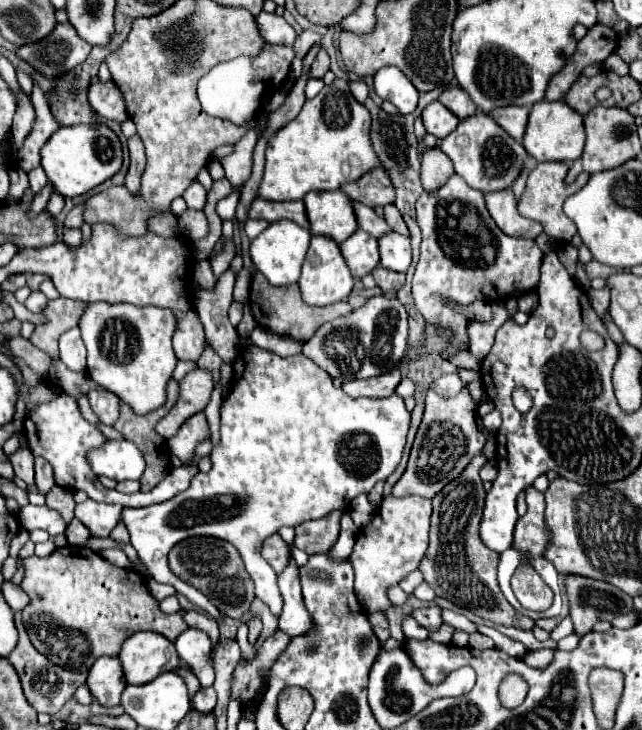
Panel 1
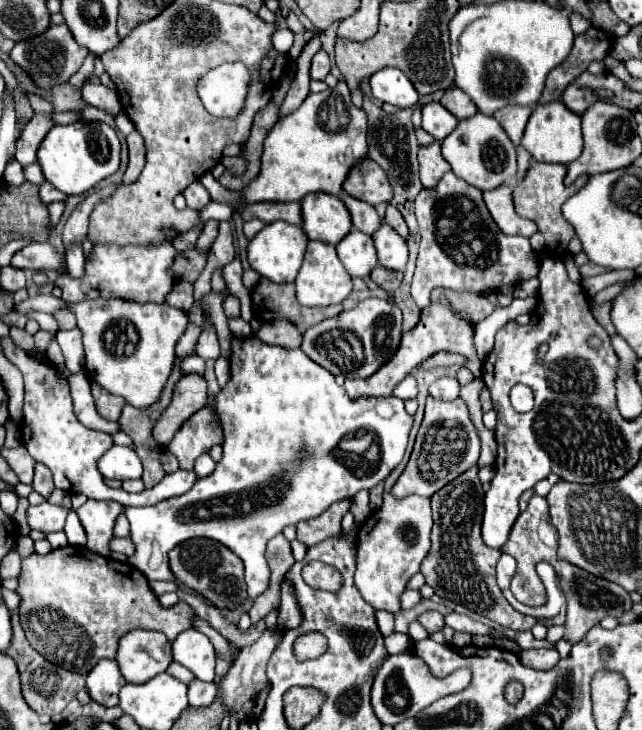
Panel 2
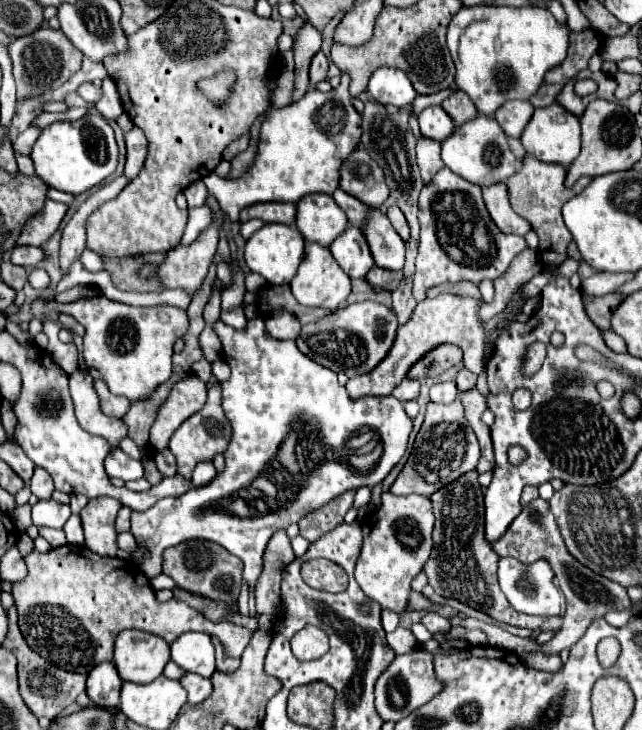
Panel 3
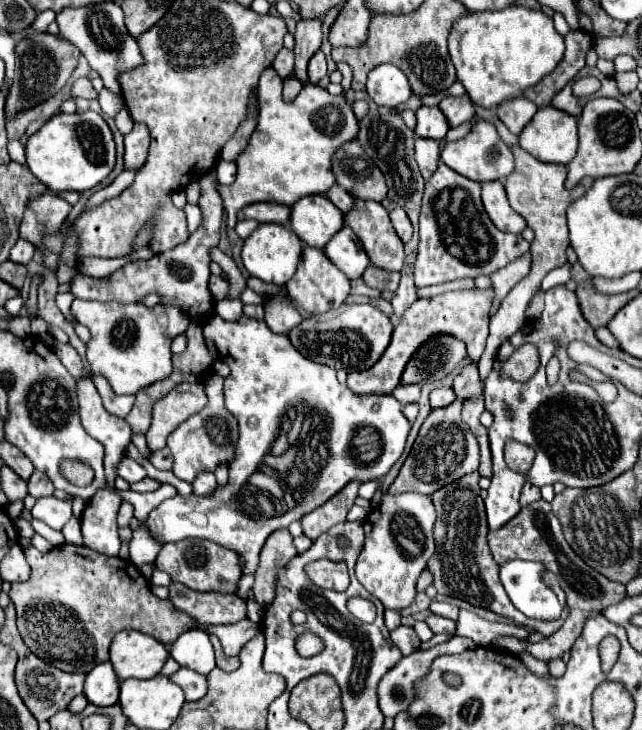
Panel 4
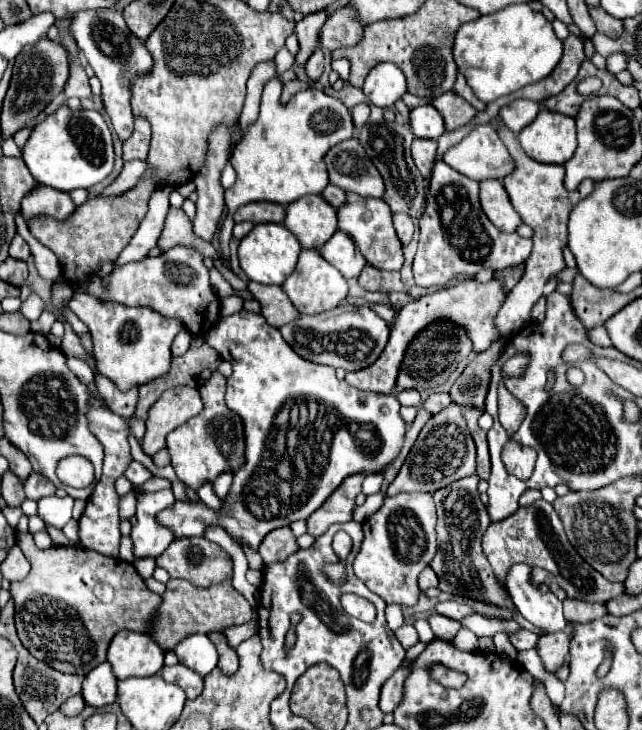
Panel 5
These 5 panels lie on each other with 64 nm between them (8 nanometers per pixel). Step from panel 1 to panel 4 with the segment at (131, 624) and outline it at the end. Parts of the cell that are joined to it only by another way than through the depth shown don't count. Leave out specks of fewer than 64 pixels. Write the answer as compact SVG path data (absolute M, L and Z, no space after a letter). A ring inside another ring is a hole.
M60 544L50 552L40 552L34 546L28 546L24 548L24 556L32 566L32 574L26 582L14 582L8 592L18 612L16 618L18 632L24 644L38 658L50 662L58 670L88 674L94 666L108 660L110 642L120 630L128 630L128 628L138 630L142 634L154 636L156 640L168 646L182 632L196 626L188 614L176 612L168 600L160 600L158 596L154 596L148 580L142 578L142 572L130 560L96 554L86 546L74 546L74 544ZM242 620L238 624L226 624L226 626L206 626L202 628L206 632L212 632L220 638L222 648L228 656L238 656L238 650L258 634L258 626L252 620Z

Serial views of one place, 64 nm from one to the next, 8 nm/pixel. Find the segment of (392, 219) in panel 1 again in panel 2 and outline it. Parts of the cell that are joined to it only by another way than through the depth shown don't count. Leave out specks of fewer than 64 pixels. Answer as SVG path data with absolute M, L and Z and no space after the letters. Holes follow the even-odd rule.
M388 206L384 220L386 220L402 238L408 238L408 226L406 226L406 222L404 222L404 218L402 218L402 214L398 212L396 206Z

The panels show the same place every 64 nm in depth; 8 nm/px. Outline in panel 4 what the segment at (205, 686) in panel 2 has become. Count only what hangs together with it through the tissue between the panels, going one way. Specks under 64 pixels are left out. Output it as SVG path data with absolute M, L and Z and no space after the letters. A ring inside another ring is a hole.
M178 668L178 672L174 672L170 676L170 680L184 690L186 700L200 700L206 694L206 676L194 672L194 670Z

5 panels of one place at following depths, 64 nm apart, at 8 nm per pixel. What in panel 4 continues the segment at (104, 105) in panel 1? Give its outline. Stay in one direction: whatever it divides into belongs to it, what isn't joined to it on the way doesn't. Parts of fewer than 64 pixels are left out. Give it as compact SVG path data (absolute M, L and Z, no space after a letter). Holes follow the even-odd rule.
M86 76L78 78L78 80L72 84L70 94L72 94L74 98L78 98L78 96L80 96L80 98L98 98L96 90L92 88L92 84L90 84L90 80L88 80Z

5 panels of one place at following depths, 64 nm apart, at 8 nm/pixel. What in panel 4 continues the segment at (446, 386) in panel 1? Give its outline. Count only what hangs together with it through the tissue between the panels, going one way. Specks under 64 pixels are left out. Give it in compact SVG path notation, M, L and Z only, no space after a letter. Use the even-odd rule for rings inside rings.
M438 388L438 390L432 390L430 392L430 408L436 410L436 408L444 408L448 404L454 402L454 392L452 388Z

